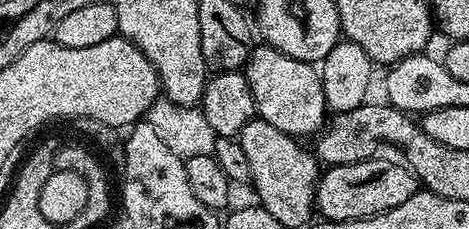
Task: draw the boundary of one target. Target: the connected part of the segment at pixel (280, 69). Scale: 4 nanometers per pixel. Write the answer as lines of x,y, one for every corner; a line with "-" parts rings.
260,44
253,49
246,63
246,77
258,117
282,132
304,140
307,134
319,135
326,125
330,109
323,92
321,71
311,62
294,60
280,54
274,47

